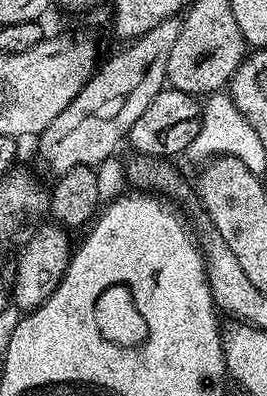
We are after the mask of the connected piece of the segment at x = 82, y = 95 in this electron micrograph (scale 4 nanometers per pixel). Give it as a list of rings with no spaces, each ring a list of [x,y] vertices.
[[[168,18],[163,20],[163,24],[155,24],[151,32],[143,36],[132,39],[128,43],[126,50],[121,50],[118,54],[113,54],[109,59],[102,61],[97,69],[87,80],[87,84],[77,93],[75,100],[47,124],[47,128],[36,139],[37,154],[41,157],[41,162],[53,173],[53,176],[63,175],[80,165],[100,167],[100,162],[105,162],[117,150],[120,142],[124,143],[129,136],[131,124],[143,116],[143,111],[147,109],[147,104],[159,96],[159,92],[167,86],[167,60],[171,60],[171,48],[175,48],[175,40],[179,40],[181,31],[181,18]]]

